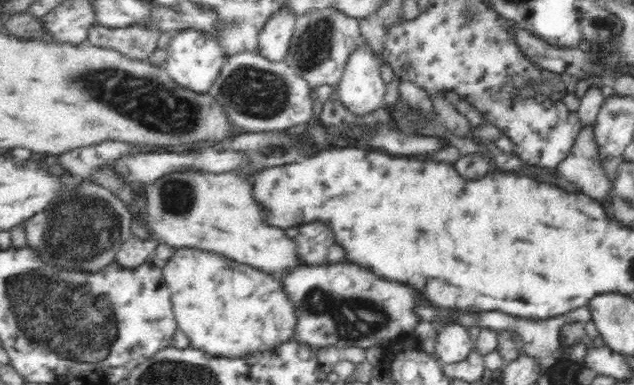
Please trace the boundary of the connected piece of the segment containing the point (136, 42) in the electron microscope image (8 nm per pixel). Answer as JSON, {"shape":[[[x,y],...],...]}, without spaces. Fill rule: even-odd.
{"shape":[[[96,25],[90,29],[88,39],[94,47],[112,49],[128,58],[145,61],[157,48],[159,35],[140,27],[114,30]]]}

